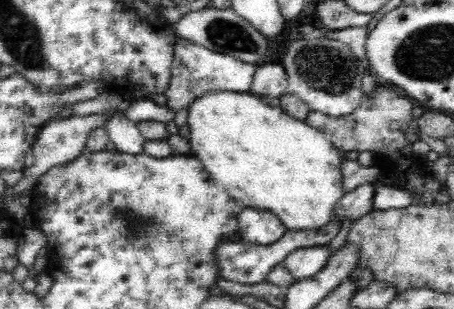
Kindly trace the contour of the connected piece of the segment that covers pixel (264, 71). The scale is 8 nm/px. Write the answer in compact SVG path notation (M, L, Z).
M265 62L256 67L252 80L253 94L280 98L288 92L289 83L283 65Z

